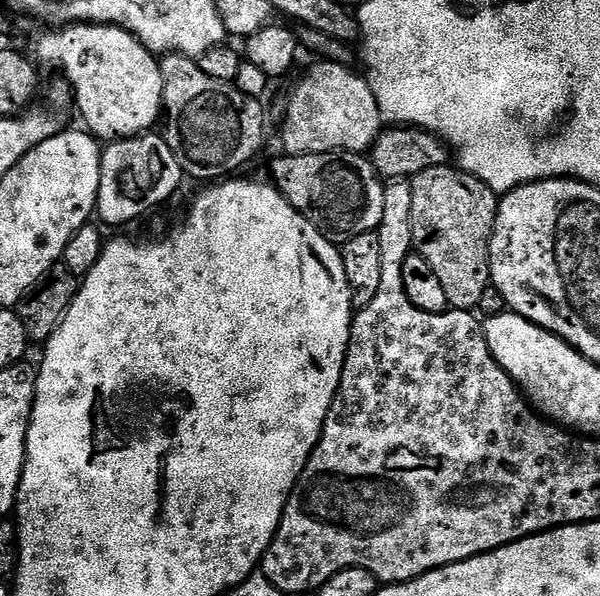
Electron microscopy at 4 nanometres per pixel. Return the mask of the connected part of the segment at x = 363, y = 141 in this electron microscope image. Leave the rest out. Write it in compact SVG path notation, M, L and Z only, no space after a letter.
M320 61L301 80L297 83L297 88L289 95L289 104L285 107L285 120L281 123L281 143L284 154L287 155L306 155L307 153L331 153L332 151L355 151L358 153L365 153L372 148L377 136L383 130L383 120L381 118L381 110L375 101L375 93L371 93L371 85L368 78L364 74L356 75L349 67L344 67L346 64L341 61Z

